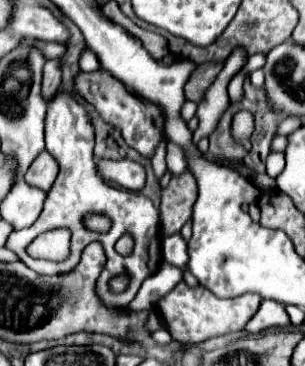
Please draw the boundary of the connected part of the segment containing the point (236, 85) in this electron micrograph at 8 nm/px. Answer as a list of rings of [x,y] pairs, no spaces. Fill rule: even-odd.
[[[242,71],[242,73],[238,73],[238,75],[230,81],[230,85],[228,85],[230,89],[228,89],[228,91],[230,91],[230,99],[232,99],[232,101],[242,99],[242,83],[244,83],[246,77],[248,77],[248,75]]]

